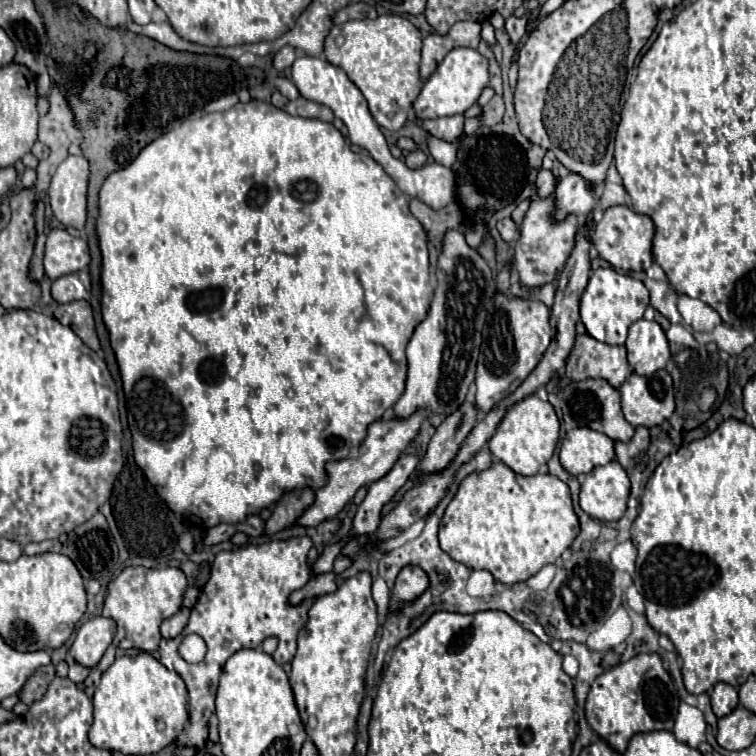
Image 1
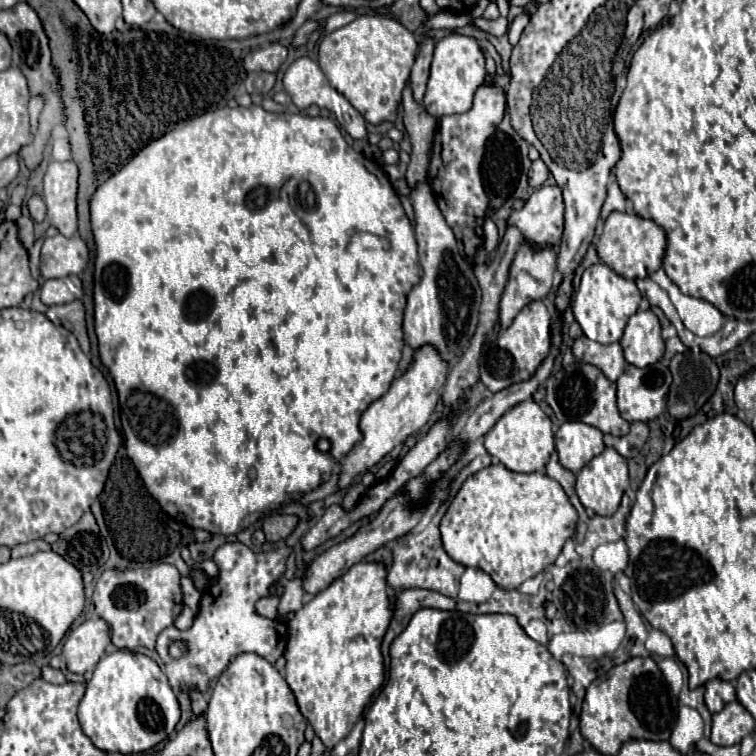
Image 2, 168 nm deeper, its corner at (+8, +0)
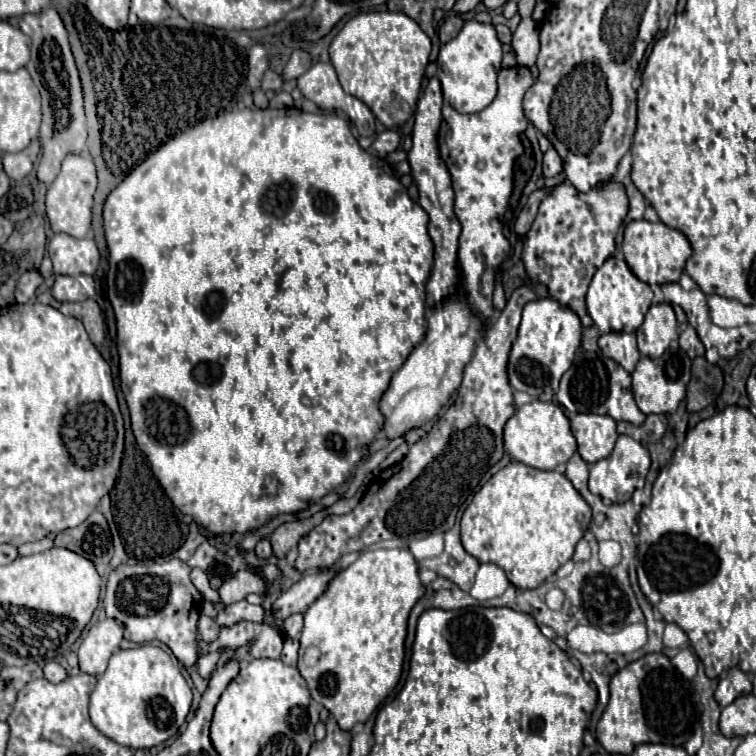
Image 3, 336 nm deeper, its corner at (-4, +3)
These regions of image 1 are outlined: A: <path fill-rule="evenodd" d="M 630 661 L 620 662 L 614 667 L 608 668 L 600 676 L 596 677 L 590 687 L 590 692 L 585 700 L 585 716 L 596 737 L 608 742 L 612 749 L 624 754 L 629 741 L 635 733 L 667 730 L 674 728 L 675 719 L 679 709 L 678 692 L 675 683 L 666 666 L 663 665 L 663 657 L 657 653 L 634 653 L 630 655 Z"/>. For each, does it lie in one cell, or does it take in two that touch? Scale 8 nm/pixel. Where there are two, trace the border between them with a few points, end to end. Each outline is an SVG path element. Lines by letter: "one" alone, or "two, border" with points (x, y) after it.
A: one

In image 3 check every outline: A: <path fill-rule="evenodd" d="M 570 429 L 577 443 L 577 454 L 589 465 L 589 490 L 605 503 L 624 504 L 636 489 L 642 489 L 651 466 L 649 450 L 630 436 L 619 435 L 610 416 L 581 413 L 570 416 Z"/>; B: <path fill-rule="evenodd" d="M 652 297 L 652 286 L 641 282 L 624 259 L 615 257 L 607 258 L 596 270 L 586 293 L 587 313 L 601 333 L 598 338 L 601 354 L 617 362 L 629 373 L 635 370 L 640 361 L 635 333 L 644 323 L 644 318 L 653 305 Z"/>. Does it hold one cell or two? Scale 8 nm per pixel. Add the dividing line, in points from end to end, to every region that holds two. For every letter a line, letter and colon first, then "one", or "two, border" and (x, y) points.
A: two, border (618, 434), (610, 453), (589, 465)
B: two, border (634, 333), (612, 331), (601, 335)

